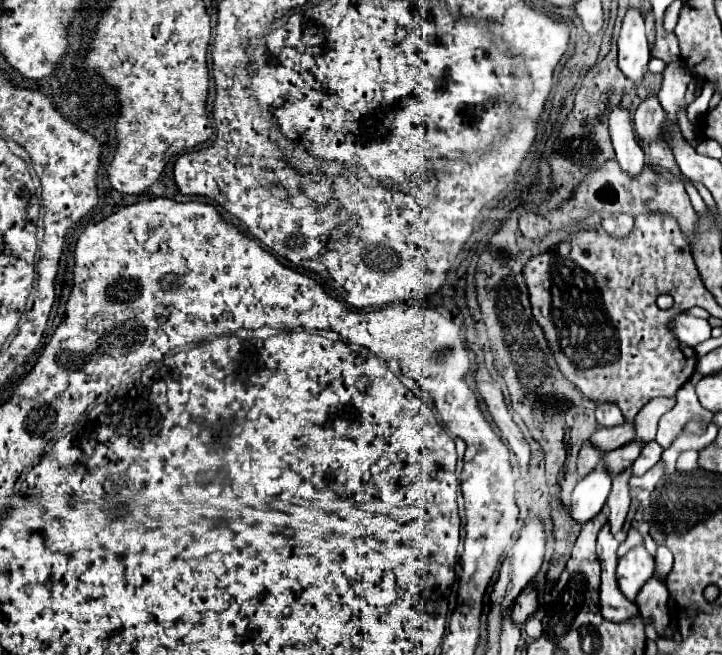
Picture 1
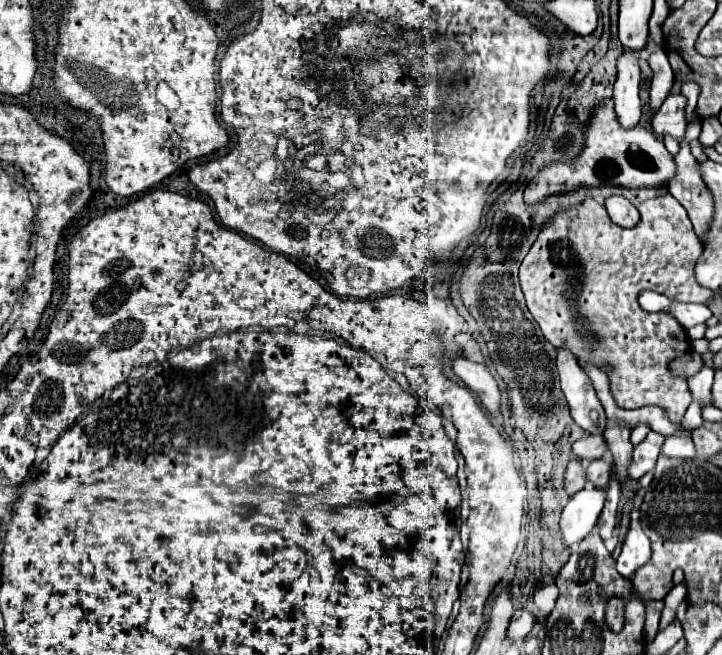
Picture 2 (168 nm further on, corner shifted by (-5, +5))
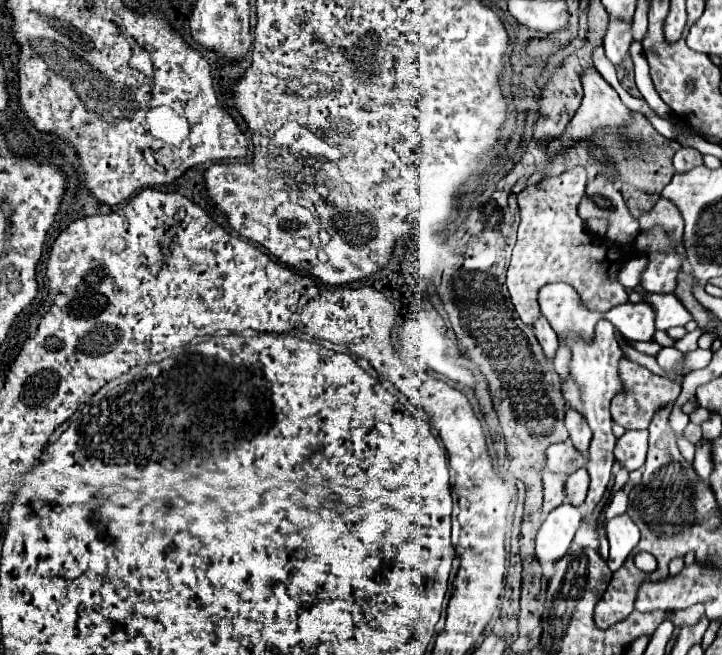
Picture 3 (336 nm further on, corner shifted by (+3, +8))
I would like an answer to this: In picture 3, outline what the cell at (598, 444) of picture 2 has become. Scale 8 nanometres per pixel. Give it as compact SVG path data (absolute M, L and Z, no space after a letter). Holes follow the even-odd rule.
M570 440L552 444L546 450L546 458L548 458L546 468L550 472L558 472L558 474L572 474L586 464L586 456L580 450L576 450Z

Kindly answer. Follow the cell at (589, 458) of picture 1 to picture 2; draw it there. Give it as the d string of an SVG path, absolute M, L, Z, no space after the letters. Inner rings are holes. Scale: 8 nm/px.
M572 459L566 467L566 475L564 475L564 489L566 493L572 497L576 495L580 489L584 489L586 485L586 475L582 469L582 461L580 459Z

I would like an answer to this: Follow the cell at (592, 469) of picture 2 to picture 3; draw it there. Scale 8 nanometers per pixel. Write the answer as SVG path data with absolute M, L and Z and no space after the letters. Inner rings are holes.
M580 468L574 474L570 474L566 478L566 494L568 494L568 500L572 504L576 504L576 506L584 504L586 492L588 492L588 484L590 484L590 476L588 476L588 470L586 468Z

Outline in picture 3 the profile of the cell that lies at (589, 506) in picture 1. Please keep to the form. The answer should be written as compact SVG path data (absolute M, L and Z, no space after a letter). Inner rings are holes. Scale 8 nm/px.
M570 502L554 508L544 520L536 536L536 558L540 564L556 562L570 548L578 524L582 522L582 508Z

